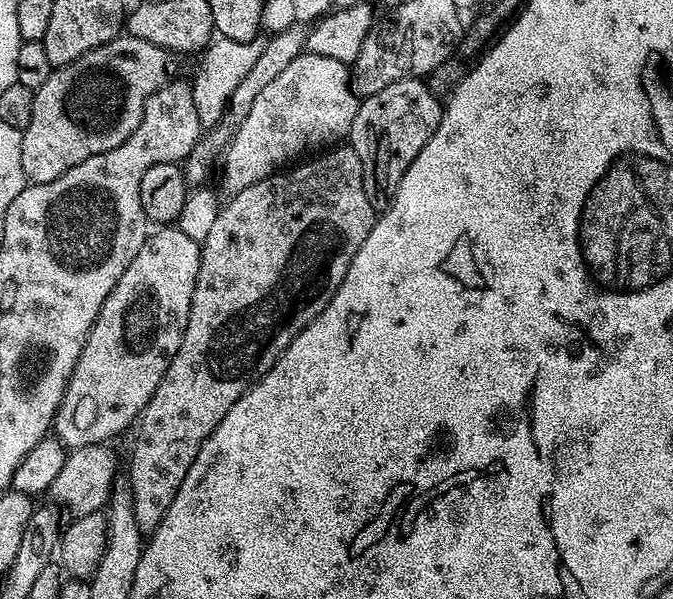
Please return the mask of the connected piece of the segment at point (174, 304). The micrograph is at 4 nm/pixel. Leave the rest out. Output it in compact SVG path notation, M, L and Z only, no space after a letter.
M180 226L157 227L142 242L142 250L138 250L138 254L134 254L134 262L130 262L130 266L126 266L126 274L122 274L122 278L118 278L114 290L110 290L110 294L103 306L100 307L98 318L86 338L86 346L82 346L82 354L78 358L78 366L74 366L74 374L70 374L70 382L64 391L60 409L56 411L54 435L57 440L61 440L64 443L65 449L71 450L73 448L81 448L82 446L90 446L91 444L112 442L112 439L119 432L126 431L128 427L129 431L139 421L140 413L144 411L145 406L150 402L154 390L158 390L158 386L162 382L162 374L166 374L166 370L182 342L182 334L186 330L186 322L190 318L190 302L194 298L194 282L198 282L200 245L201 241L197 237L195 240L190 233L183 232Z

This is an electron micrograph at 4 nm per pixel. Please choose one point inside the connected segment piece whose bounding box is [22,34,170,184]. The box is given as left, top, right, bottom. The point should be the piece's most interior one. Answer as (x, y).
(90, 106)

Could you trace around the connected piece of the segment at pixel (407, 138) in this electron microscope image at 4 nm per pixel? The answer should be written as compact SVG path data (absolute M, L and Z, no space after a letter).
M420 78L394 82L386 86L386 90L378 90L378 94L359 101L350 133L350 147L362 162L362 182L372 208L387 208L398 190L398 182L402 182L402 174L406 174L410 162L418 158L422 146L430 142L443 113L441 97Z

